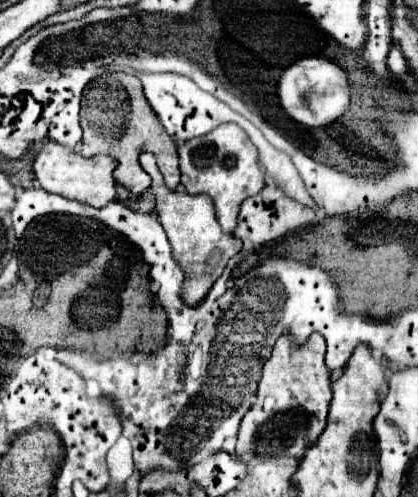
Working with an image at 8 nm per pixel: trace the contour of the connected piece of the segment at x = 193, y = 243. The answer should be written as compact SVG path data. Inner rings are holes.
M150 152L140 154L140 166L152 178L150 190L156 196L158 220L172 246L172 256L174 260L180 262L180 268L184 272L184 284L180 288L180 298L184 300L186 306L198 306L210 292L212 284L220 278L228 260L242 250L242 244L234 236L222 232L216 220L216 214L214 214L214 202L208 196L192 196L180 190L172 192L164 186L154 154Z

